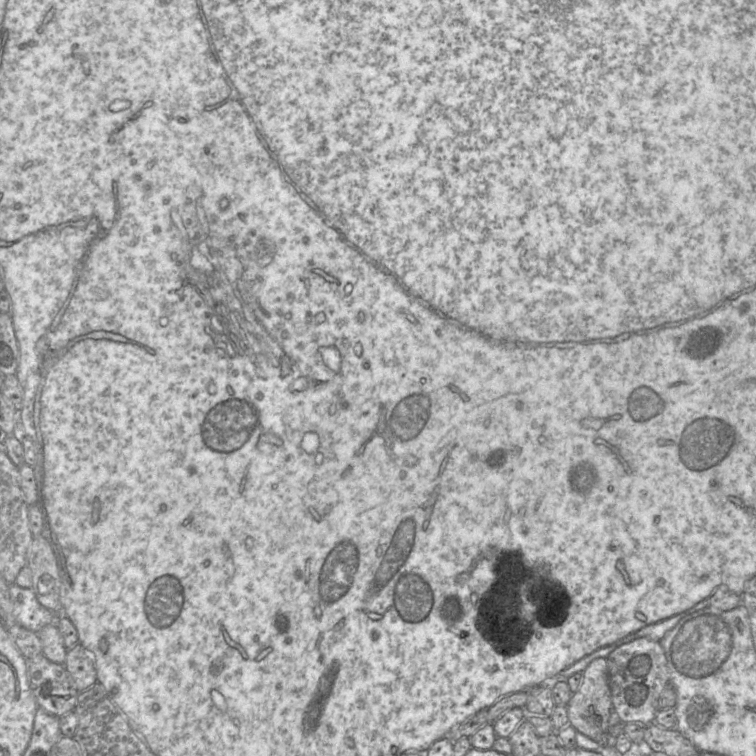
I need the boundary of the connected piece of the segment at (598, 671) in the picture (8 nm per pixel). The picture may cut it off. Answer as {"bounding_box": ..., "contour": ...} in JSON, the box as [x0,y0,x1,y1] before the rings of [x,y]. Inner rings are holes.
{"bounding_box":[567,659,612,746],"contour":[[[594,659],[583,672],[583,681],[579,689],[572,694],[567,705],[569,725],[586,737],[605,746],[609,717],[612,711],[611,690],[608,680],[607,660]]]}

